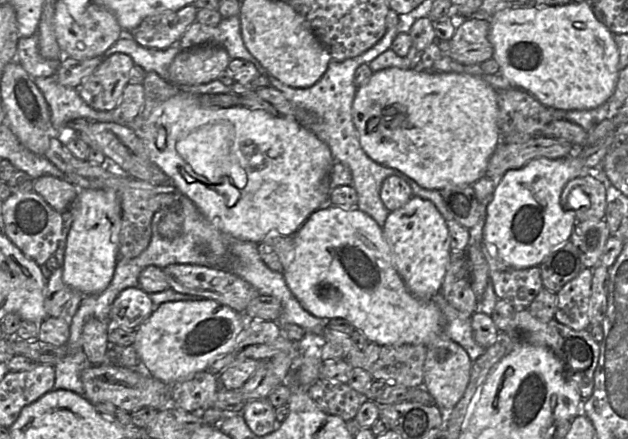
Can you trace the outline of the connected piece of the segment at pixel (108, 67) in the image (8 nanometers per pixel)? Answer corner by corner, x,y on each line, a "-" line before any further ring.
114,53
79,86
81,98
93,109
112,111
119,105
121,96
130,80
134,61
124,53

